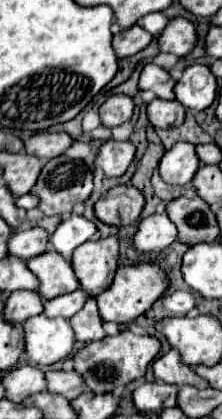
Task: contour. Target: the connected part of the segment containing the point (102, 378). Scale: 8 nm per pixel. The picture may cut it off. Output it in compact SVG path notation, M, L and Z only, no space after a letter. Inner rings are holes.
M120 331L114 337L104 337L80 349L74 355L74 369L84 377L90 391L110 393L116 387L126 387L130 381L144 377L148 365L158 357L160 349L160 341L152 335L134 335L130 331Z

